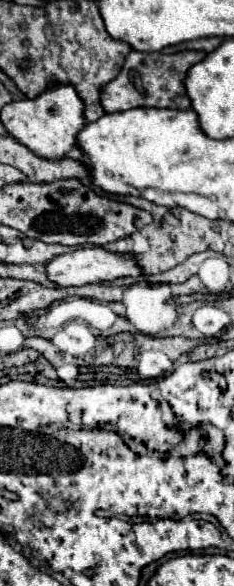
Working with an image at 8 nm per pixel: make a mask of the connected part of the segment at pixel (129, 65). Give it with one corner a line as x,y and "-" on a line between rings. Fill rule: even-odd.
131,51
125,59
121,73
103,87
101,105
107,113
127,111
133,107
167,107
167,109
189,109
191,101
185,93
185,73
197,63
203,61
203,51
179,51
173,55
153,51

